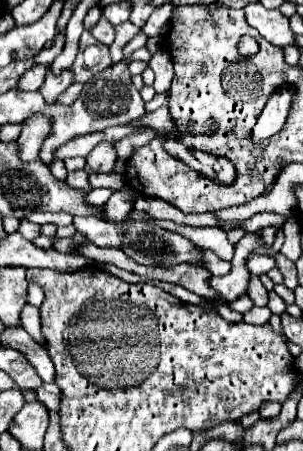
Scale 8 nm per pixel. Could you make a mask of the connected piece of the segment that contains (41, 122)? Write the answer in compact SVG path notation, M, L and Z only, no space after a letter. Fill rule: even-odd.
M34 115L24 121L24 129L18 137L20 157L24 161L34 161L40 153L40 145L50 131L50 119L44 115Z

